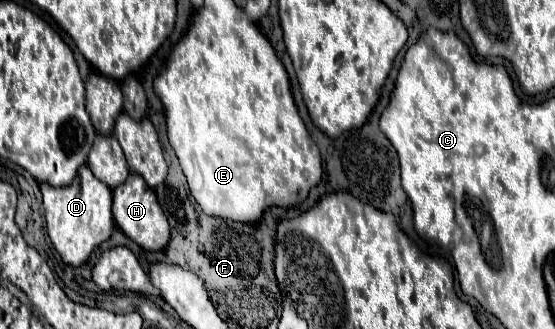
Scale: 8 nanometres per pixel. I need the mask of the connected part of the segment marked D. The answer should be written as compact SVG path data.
M83 165L67 187L53 187L49 183L41 183L41 195L43 195L43 209L45 209L45 221L47 221L47 233L51 237L53 247L59 251L65 263L79 267L83 265L93 249L101 245L105 239L109 239L113 229L113 215L111 215L111 189L93 177L91 169Z

